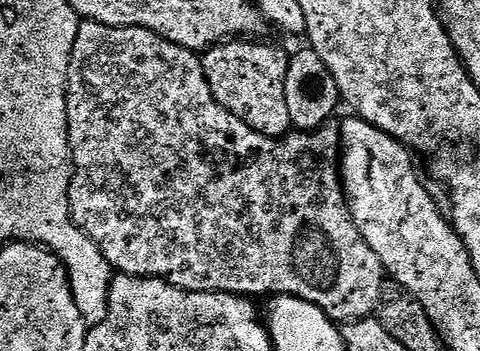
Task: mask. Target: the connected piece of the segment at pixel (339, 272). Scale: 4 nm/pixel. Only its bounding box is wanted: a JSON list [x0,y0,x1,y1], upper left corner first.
[68,19,386,323]

